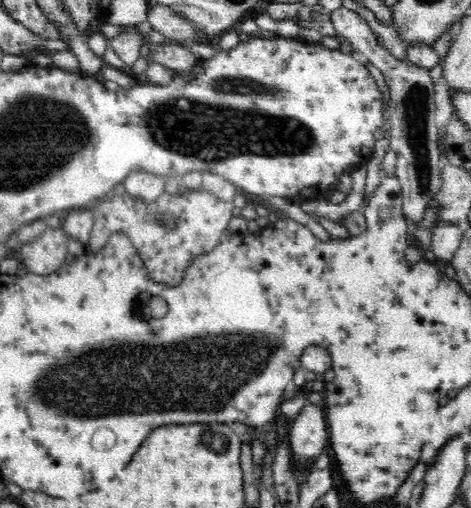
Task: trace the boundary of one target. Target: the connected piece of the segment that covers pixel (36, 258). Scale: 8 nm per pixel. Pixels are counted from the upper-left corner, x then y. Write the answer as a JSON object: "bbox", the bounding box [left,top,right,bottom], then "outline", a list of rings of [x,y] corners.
{"bbox":[20,227,69,275],"outline":[[[47,227],[37,239],[22,244],[20,259],[28,272],[50,275],[66,266],[66,242],[69,237],[59,227]]]}

